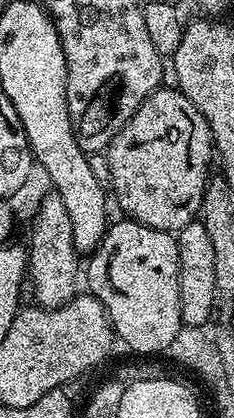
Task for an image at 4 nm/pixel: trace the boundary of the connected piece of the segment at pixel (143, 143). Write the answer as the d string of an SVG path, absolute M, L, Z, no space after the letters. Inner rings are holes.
M158 88L143 100L143 104L127 120L107 151L107 165L111 168L111 194L117 197L126 219L150 226L156 230L176 232L191 224L200 215L205 187L211 177L209 161L214 161L215 147L209 122L176 88Z

